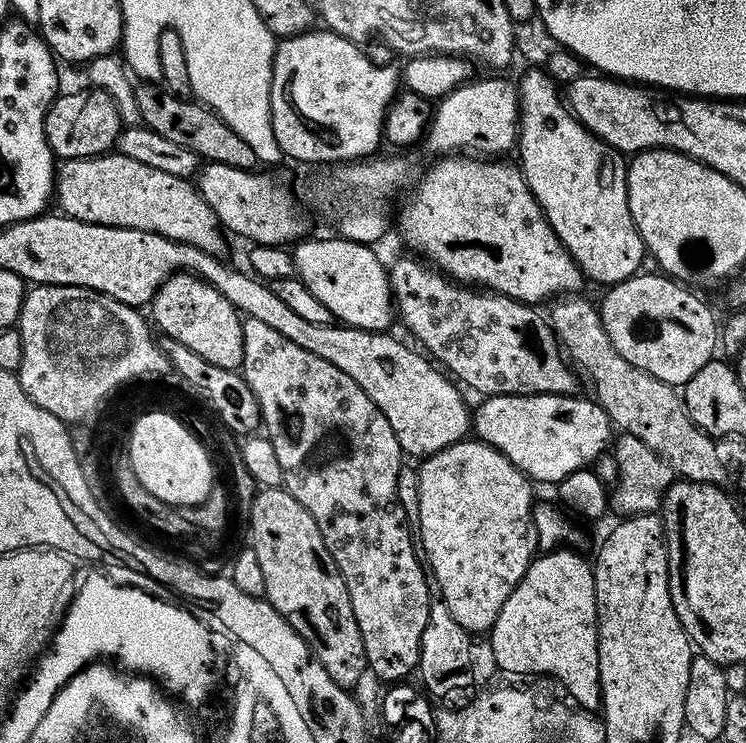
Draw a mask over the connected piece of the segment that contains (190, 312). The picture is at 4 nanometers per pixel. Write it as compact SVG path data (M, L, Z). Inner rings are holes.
M174 272L159 290L150 305L151 319L165 336L176 339L196 354L214 362L214 366L239 369L244 363L241 313L214 286L191 272Z

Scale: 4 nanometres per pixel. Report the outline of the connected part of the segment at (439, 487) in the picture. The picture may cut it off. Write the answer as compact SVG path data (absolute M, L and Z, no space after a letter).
M475 438L459 440L456 444L452 444L446 449L438 450L437 453L425 456L419 461L418 518L420 523L418 525L418 544L422 549L423 559L430 569L430 575L438 578L438 586L440 587L439 599L444 600L450 610L450 614L454 614L454 622L458 622L458 626L462 626L470 634L477 634L476 632L491 633L502 606L506 606L506 598L510 598L510 594L514 594L518 582L522 582L526 570L538 555L537 544L539 538L535 532L535 524L532 521L534 505L532 488L534 488L533 481L528 479L528 475L525 472L518 470L518 466L514 466L514 462L510 462L510 458L506 454L502 454L492 444L486 444L484 441Z

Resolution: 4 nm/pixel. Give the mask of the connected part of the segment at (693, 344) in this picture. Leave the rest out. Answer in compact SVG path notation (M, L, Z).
M637 274L629 280L623 280L620 284L611 285L607 289L608 292L604 296L604 301L599 301L600 321L606 330L606 334L610 338L610 342L614 346L614 350L618 350L618 354L622 354L622 358L626 358L626 362L630 362L634 367L641 368L643 372L649 372L654 378L658 378L662 382L673 386L683 386L687 384L690 378L694 378L694 374L698 374L698 370L702 370L702 366L706 366L706 362L710 362L714 358L714 353L718 348L718 320L712 317L712 312L695 296L697 293L691 287L685 286L664 274L655 274L656 276L644 276L645 274Z

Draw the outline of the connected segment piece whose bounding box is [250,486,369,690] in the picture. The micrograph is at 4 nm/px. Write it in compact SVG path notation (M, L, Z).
M283 486L265 488L257 491L257 493L257 496L252 500L252 540L250 540L250 547L254 550L254 554L258 554L258 562L262 566L262 575L266 578L266 590L263 599L268 600L270 606L274 606L274 610L278 610L278 614L282 614L282 618L286 618L288 625L306 641L308 649L316 657L317 662L324 667L326 674L330 674L330 678L334 678L334 682L338 682L340 688L355 689L355 684L363 678L364 672L366 676L369 671L366 646L362 646L362 630L358 630L358 622L354 618L354 606L350 606L350 594L346 590L346 582L342 582L342 574L338 570L334 558L330 558L330 550L326 550L326 542L322 542L322 530L318 530L318 522L314 522L314 518L310 518L310 510L306 510L306 506L302 506L302 502L298 502L298 498L290 495L287 488Z

